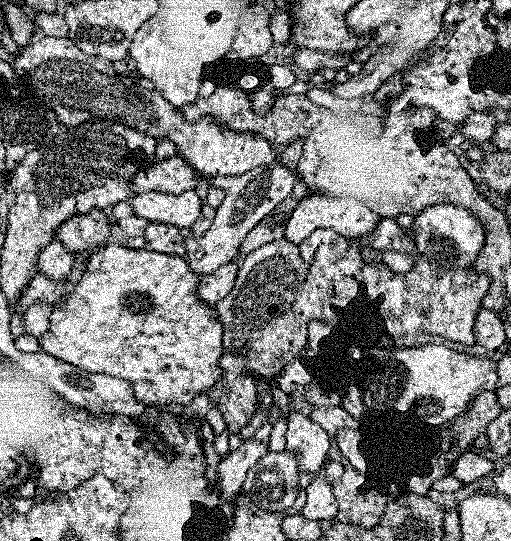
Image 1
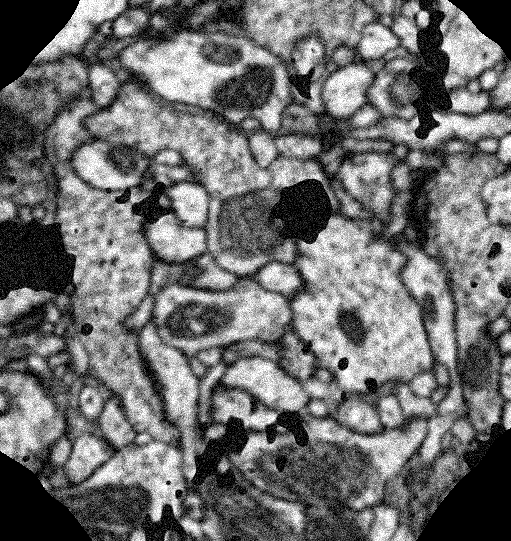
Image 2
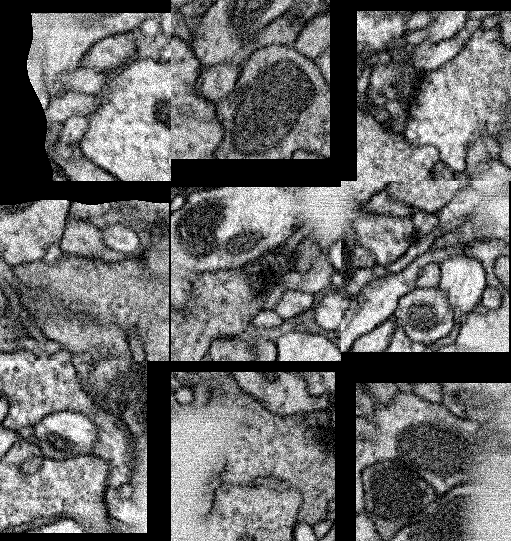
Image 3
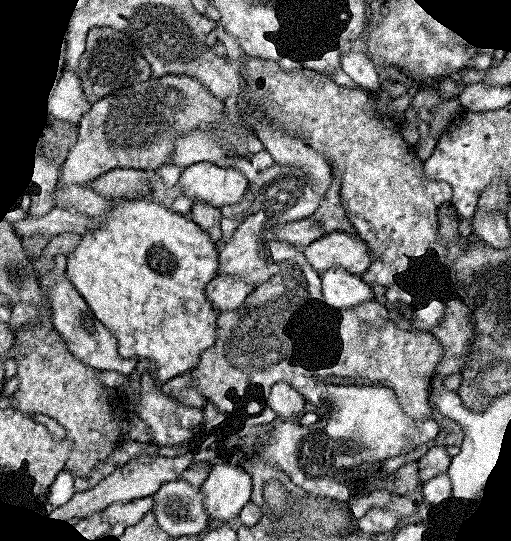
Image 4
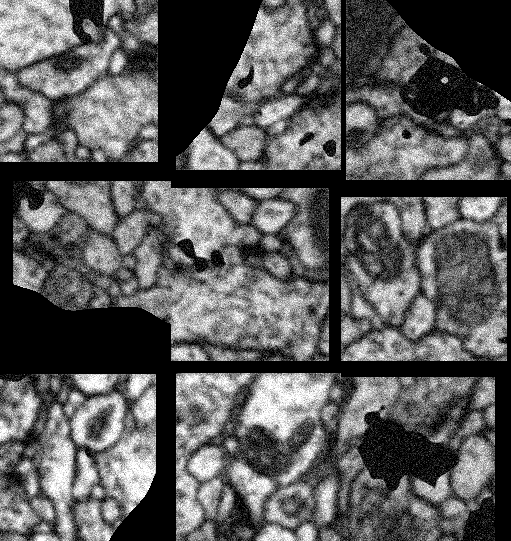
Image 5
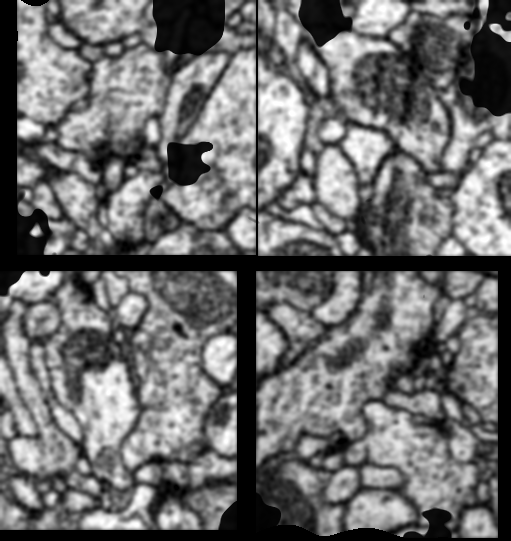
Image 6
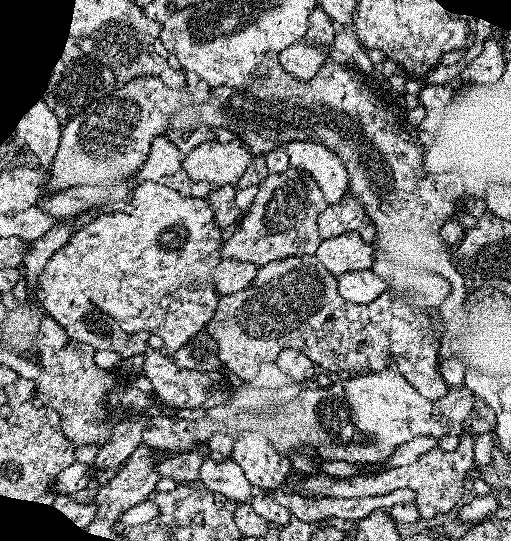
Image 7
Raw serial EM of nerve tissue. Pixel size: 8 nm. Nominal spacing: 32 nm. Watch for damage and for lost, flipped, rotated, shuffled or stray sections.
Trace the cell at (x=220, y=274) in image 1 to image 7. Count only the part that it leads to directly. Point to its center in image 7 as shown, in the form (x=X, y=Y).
(x=230, y=277)

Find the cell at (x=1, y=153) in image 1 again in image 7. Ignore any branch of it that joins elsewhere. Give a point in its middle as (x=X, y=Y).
(x=39, y=127)

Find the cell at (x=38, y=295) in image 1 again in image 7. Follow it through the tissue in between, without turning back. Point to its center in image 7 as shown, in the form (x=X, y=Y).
(x=6, y=253)

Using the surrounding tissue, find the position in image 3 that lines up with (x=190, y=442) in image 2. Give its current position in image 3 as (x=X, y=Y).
(x=10, y=281)

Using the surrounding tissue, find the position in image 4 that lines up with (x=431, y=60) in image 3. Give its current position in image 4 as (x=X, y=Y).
(x=477, y=103)

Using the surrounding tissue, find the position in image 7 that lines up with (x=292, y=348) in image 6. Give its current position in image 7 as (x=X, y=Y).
(x=360, y=226)

